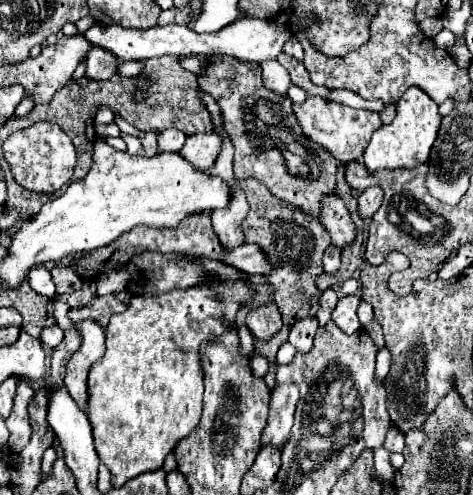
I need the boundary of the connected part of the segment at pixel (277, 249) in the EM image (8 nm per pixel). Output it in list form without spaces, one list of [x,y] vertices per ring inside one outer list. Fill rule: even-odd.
[[[244,178],[240,182],[242,190],[246,192],[250,210],[242,222],[242,230],[248,244],[260,244],[262,250],[272,258],[272,274],[266,276],[268,282],[274,286],[274,302],[282,314],[282,330],[274,334],[268,342],[254,342],[254,352],[262,354],[270,364],[276,364],[276,352],[280,344],[286,342],[290,326],[300,320],[316,314],[320,290],[316,288],[316,278],[322,274],[322,256],[328,244],[332,244],[330,234],[318,222],[314,214],[300,210],[298,206],[286,204],[272,196],[266,186],[256,182],[256,178]]]

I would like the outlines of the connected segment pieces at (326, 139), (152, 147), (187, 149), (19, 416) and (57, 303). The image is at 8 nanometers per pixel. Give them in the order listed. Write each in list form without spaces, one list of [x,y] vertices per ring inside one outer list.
[[[308,96],[304,104],[294,104],[292,110],[296,114],[296,120],[298,120],[304,136],[308,136],[312,142],[320,144],[324,150],[328,150],[340,162],[360,158],[364,154],[364,146],[368,146],[368,138],[382,124],[376,112],[354,110],[350,106],[328,102],[320,96]]]
[[[144,132],[140,140],[144,146],[144,156],[154,156],[156,154],[156,132]]]
[[[192,134],[186,138],[178,154],[196,170],[210,170],[218,152],[220,138],[216,138],[216,134]]]
[[[20,380],[18,388],[16,388],[16,396],[14,396],[12,414],[6,420],[6,426],[10,430],[12,452],[20,452],[28,444],[28,438],[32,434],[32,428],[28,422],[28,402],[32,396],[34,396],[32,386],[26,380]]]
[[[56,298],[54,300],[54,318],[56,318],[56,324],[60,326],[60,328],[68,328],[68,326],[72,326],[70,322],[68,322],[68,316],[66,316],[66,304],[64,304],[64,300],[62,298]]]

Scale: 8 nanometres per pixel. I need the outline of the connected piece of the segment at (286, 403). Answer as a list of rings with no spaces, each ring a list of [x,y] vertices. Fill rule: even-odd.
[[[276,384],[270,394],[268,422],[262,430],[262,442],[282,448],[290,436],[294,422],[294,410],[298,404],[298,390],[292,384]]]

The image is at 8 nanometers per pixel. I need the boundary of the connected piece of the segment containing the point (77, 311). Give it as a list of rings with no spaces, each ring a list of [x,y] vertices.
[[[106,294],[106,296],[96,296],[92,298],[92,302],[88,306],[80,306],[80,308],[72,308],[68,312],[70,320],[74,324],[82,322],[82,320],[94,320],[98,322],[102,328],[106,328],[108,318],[112,314],[120,314],[126,310],[126,304],[120,302],[114,294]]]

